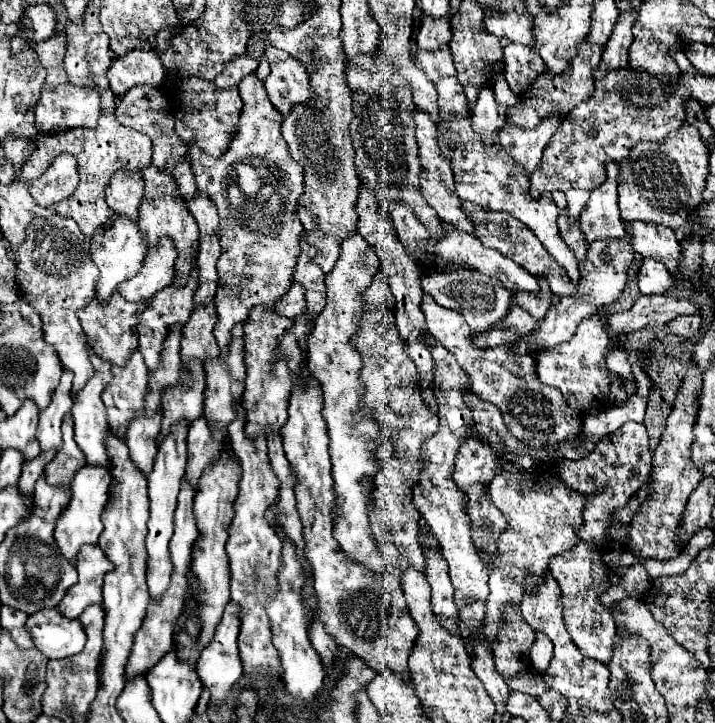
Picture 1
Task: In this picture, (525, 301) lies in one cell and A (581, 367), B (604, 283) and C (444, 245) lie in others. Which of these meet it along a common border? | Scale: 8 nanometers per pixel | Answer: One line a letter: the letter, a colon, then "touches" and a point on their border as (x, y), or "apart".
A: apart
B: touches (545, 314)
C: touches (528, 292)

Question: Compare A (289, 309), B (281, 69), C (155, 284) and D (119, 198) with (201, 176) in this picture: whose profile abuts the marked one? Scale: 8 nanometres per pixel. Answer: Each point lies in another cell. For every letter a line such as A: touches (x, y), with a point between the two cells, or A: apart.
A: touches (282, 295)
B: touches (271, 102)
C: apart
D: apart

